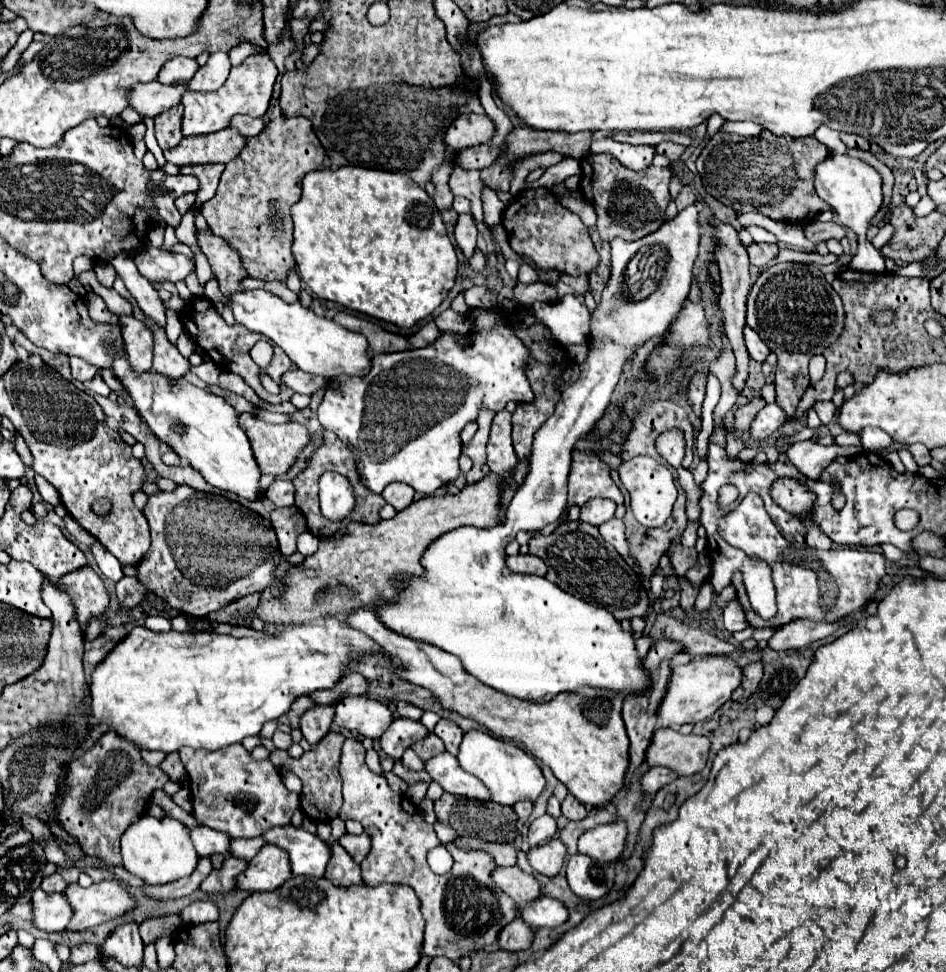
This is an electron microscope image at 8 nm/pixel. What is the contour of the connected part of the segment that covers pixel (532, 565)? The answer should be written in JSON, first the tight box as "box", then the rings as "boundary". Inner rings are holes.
{"box":[506,554,546,576],"boundary":[[[516,554],[516,556],[508,556],[506,558],[506,566],[516,572],[516,574],[534,574],[534,576],[544,576],[546,572],[546,566],[544,562],[538,558],[538,556],[522,556],[522,554]]]}

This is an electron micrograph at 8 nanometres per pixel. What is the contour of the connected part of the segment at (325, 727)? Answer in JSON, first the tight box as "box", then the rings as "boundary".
{"box":[300,704,334,744],"boundary":[[[314,704],[312,708],[308,708],[308,710],[300,716],[300,730],[302,730],[304,738],[306,738],[310,744],[316,744],[316,742],[330,730],[332,716],[334,716],[334,706]]]}

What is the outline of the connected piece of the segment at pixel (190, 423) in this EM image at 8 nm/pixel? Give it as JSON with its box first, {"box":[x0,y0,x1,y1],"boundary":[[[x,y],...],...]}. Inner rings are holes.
{"box":[104,344,260,500],"boundary":[[[104,344],[104,348],[108,356],[112,356],[114,376],[134,400],[138,414],[148,422],[152,432],[162,442],[166,442],[182,460],[188,460],[208,484],[220,490],[232,490],[248,500],[260,496],[260,470],[254,460],[250,442],[244,430],[238,426],[236,410],[222,396],[200,390],[186,378],[172,382],[168,376],[152,370],[138,374],[132,364],[128,364],[124,348],[118,350],[114,344]]]}

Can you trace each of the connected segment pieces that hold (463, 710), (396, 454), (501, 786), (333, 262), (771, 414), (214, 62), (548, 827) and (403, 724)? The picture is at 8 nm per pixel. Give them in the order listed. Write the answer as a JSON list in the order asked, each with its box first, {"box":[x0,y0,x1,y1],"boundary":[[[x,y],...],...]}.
[{"box":[344,610,628,806],"boundary":[[[352,610],[346,614],[344,622],[350,628],[366,632],[376,644],[380,644],[388,658],[398,660],[398,676],[414,686],[430,690],[442,708],[456,710],[464,718],[486,726],[492,734],[518,742],[532,752],[534,758],[550,766],[554,776],[566,784],[570,794],[582,804],[606,806],[614,794],[620,792],[628,768],[628,736],[620,716],[624,694],[608,690],[602,696],[560,692],[560,696],[554,696],[548,704],[532,704],[482,684],[472,674],[464,672],[464,666],[456,656],[432,644],[416,642],[388,630],[388,626],[376,616],[376,610]]]},{"box":[318,316,534,496],"boundary":[[[508,316],[490,330],[470,332],[466,336],[444,332],[426,348],[374,356],[368,376],[332,378],[318,406],[318,420],[324,428],[334,430],[348,446],[352,444],[360,478],[372,492],[380,494],[390,482],[408,482],[420,496],[430,496],[436,488],[458,478],[458,456],[462,452],[460,432],[466,424],[476,422],[482,408],[500,412],[510,400],[518,404],[534,400],[526,376],[528,360],[530,348],[514,334]]]},{"box":[456,730,546,806],"boundary":[[[472,730],[464,734],[464,740],[460,744],[460,752],[456,758],[466,772],[482,780],[482,784],[490,790],[492,800],[498,804],[514,806],[518,800],[524,800],[524,798],[536,800],[546,784],[542,770],[534,758],[530,758],[522,748],[510,742],[504,742],[500,738],[494,738],[492,734],[482,730]]]},{"box":[292,166,458,328],"boundary":[[[356,166],[312,170],[302,180],[302,196],[292,206],[292,220],[292,254],[298,274],[318,298],[410,328],[418,320],[430,316],[454,286],[458,260],[440,212],[426,190],[404,174]]]},{"box":[750,404,786,440],"boundary":[[[766,404],[756,414],[756,420],[750,426],[750,438],[752,440],[768,440],[786,420],[786,414],[778,408],[778,404]]]},{"box":[186,52,230,92],"boundary":[[[214,52],[210,54],[208,62],[196,72],[196,76],[186,83],[190,92],[212,92],[218,90],[230,72],[230,56],[228,52]]]},{"box":[528,814,558,846],"boundary":[[[544,814],[540,818],[536,818],[530,824],[530,832],[528,832],[528,842],[530,846],[538,846],[540,842],[552,840],[554,834],[558,830],[558,820],[552,814]]]},{"box":[380,718,428,762],"boundary":[[[396,718],[390,728],[384,732],[384,736],[380,736],[380,744],[384,748],[384,752],[398,762],[402,752],[414,742],[414,740],[422,740],[428,734],[428,730],[416,722],[416,720],[406,720],[406,718]]]}]

